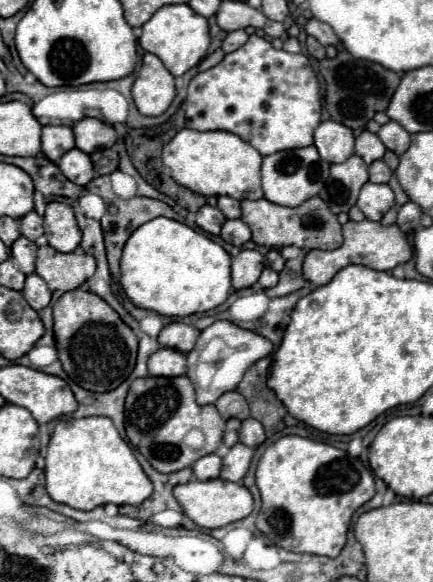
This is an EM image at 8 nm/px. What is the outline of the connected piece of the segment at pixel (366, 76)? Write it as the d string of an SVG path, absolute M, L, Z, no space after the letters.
M338 51L336 59L320 61L320 73L326 81L326 111L330 117L350 129L362 129L374 117L376 111L386 111L400 75L370 61L352 57L348 51Z

